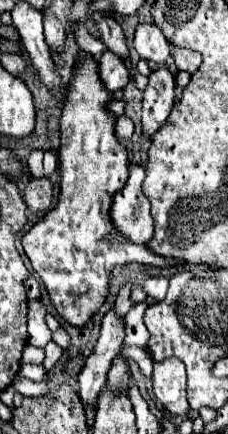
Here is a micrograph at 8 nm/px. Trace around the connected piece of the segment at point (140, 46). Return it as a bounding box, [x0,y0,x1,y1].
[133,24,171,64]

